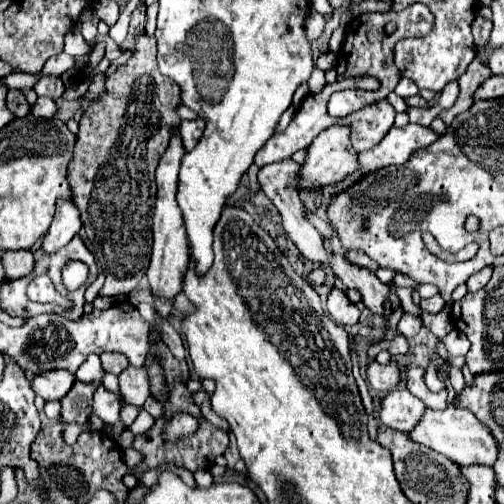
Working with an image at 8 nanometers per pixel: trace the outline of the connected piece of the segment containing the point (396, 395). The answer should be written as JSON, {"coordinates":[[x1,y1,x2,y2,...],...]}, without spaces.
{"coordinates":[[398,387,380,399,380,423,408,433,408,427,416,427,416,419,420,419,424,407,426,405,406,387]]}

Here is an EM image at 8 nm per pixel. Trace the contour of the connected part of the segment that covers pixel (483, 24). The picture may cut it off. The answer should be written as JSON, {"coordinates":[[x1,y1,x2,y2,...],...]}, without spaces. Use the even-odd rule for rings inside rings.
{"coordinates":[[477,16,476,20,472,23,472,35,476,47,486,47,488,45,488,39,490,39,490,31,492,31,492,21,484,19,481,16]]}

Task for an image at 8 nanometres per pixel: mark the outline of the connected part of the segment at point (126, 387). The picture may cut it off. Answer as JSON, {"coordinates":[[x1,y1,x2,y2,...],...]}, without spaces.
{"coordinates":[[128,367,120,373,118,381,120,381,120,395,124,403,142,407,144,401,150,397,149,379,144,369]]}

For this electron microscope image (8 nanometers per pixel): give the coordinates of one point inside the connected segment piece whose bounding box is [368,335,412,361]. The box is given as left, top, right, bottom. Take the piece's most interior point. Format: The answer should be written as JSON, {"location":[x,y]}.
{"location":[399,346]}

